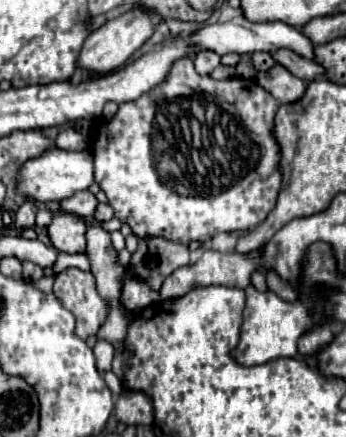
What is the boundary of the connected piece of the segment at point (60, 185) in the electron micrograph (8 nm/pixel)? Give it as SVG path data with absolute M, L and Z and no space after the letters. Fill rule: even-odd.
M54 147L54 151L46 151L46 155L38 155L38 159L30 159L30 163L26 163L26 167L22 167L22 171L18 173L16 193L26 199L40 201L40 203L62 201L62 199L74 195L76 191L88 189L88 185L92 181L94 181L92 157L88 151L72 153L72 151L64 151L64 149Z

